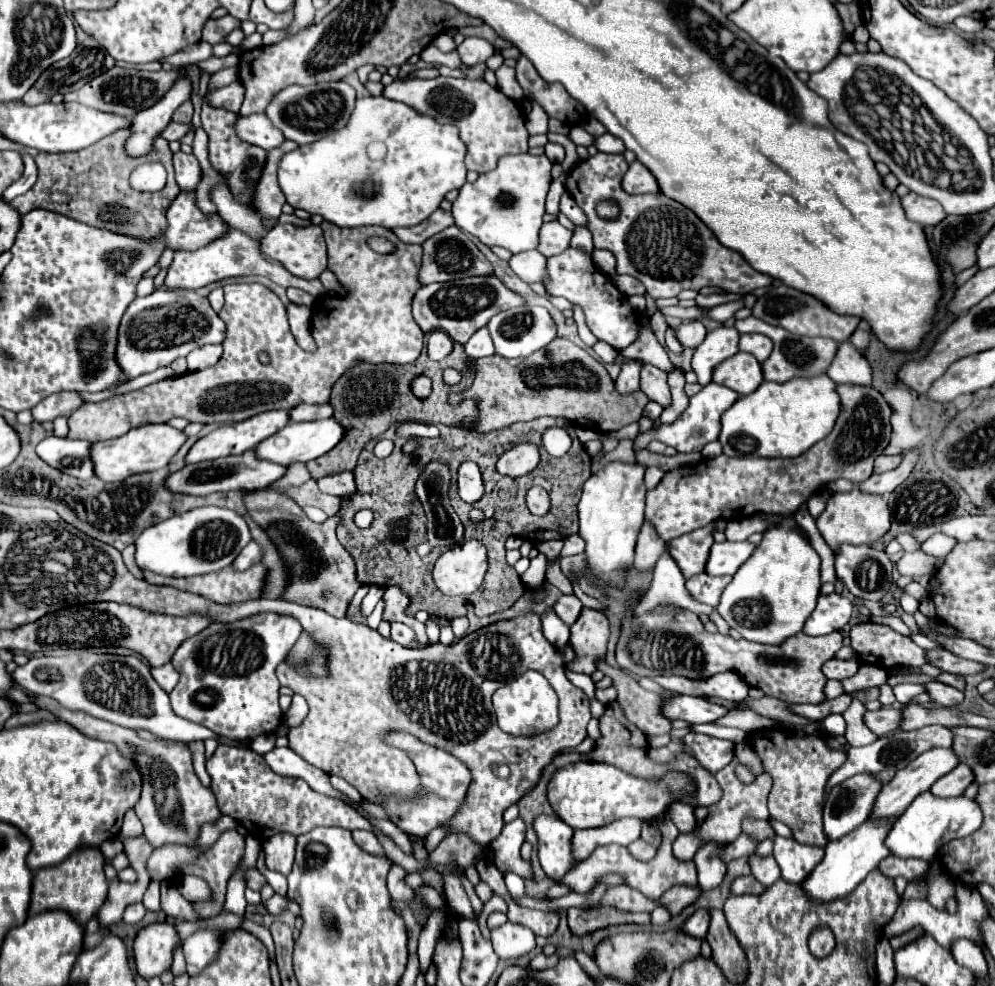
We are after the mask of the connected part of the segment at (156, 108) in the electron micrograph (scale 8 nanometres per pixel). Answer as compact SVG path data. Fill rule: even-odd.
M180 70L182 78L178 84L172 86L172 90L166 94L166 98L162 98L162 102L154 104L150 110L142 110L138 112L132 120L130 120L130 136L126 140L126 154L130 158L140 158L152 152L154 148L154 140L162 134L162 130L170 124L174 110L190 98L192 86L188 82L188 78L184 76L184 72Z

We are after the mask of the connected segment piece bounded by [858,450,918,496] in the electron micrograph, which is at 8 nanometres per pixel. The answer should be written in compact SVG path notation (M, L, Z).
M910 450L908 454L904 454L904 460L898 466L898 470L890 470L886 474L872 474L866 482L858 484L858 490L862 490L864 494L878 494L878 496L892 494L910 476L916 460L918 460L918 452Z

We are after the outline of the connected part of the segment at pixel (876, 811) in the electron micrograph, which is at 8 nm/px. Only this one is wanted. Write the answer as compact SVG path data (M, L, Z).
M934 748L934 750L928 750L924 754L920 754L914 762L910 762L906 768L898 770L896 776L882 786L876 802L874 802L874 808L872 808L872 814L870 814L870 820L878 820L878 818L898 818L908 806L910 802L920 794L920 792L926 792L930 790L930 786L942 778L944 774L952 772L954 768L958 766L958 758L954 758L954 752L952 750L940 750L940 748Z

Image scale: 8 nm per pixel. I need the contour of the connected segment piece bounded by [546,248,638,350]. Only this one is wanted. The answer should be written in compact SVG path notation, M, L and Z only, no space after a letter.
M568 248L562 254L552 256L548 260L548 270L550 270L550 282L546 286L548 294L564 296L572 304L580 304L586 314L586 324L598 340L608 342L616 350L622 350L636 340L638 314L634 314L628 300L620 294L620 290L614 286L614 282L594 266L594 262L588 254L584 254L582 250L576 250L576 248Z

